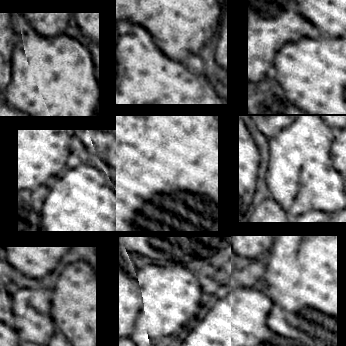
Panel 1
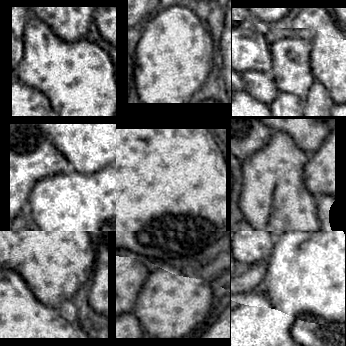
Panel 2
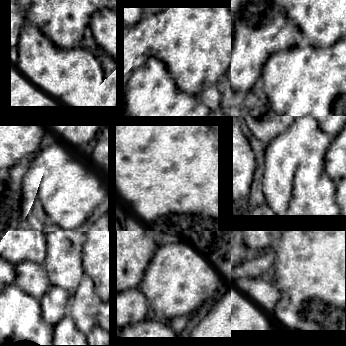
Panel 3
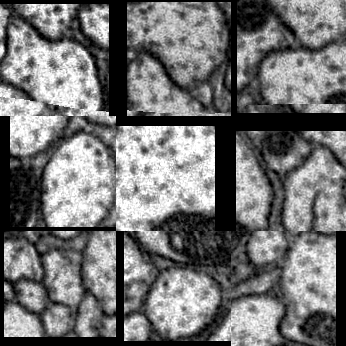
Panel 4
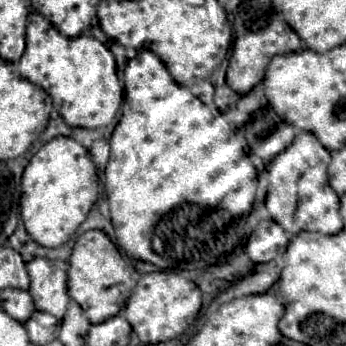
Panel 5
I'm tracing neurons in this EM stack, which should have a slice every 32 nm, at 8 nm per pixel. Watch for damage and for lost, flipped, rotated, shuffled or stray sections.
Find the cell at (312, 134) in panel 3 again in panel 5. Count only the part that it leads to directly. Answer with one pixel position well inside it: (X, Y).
(299, 199)

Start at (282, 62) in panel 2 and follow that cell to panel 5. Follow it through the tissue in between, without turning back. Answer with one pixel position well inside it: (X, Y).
(49, 277)

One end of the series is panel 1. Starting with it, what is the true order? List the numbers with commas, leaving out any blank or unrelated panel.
1, 2, 3, 4, 5

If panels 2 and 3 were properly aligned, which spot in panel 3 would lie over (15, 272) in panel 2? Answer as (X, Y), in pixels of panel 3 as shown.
(157, 59)

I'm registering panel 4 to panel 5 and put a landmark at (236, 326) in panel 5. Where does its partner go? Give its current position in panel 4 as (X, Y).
(237, 326)

